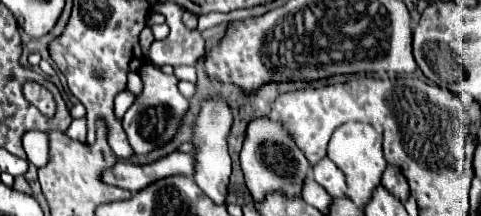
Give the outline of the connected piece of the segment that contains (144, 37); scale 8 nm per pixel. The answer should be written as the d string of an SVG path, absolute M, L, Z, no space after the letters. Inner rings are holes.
M146 26L142 32L140 32L140 48L142 48L142 56L144 56L144 62L150 62L150 56L148 56L148 48L150 44L154 42L154 36L150 32L150 28Z

